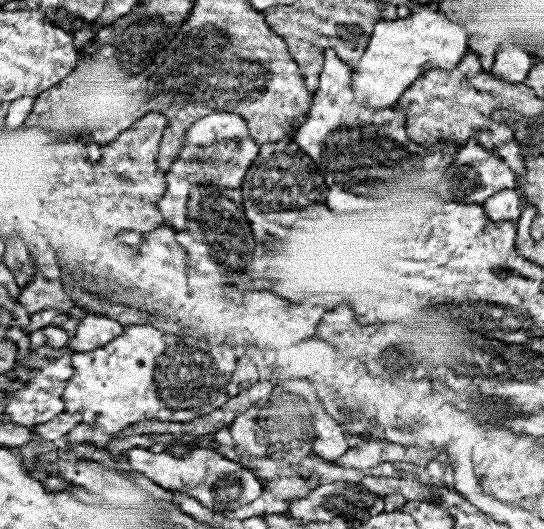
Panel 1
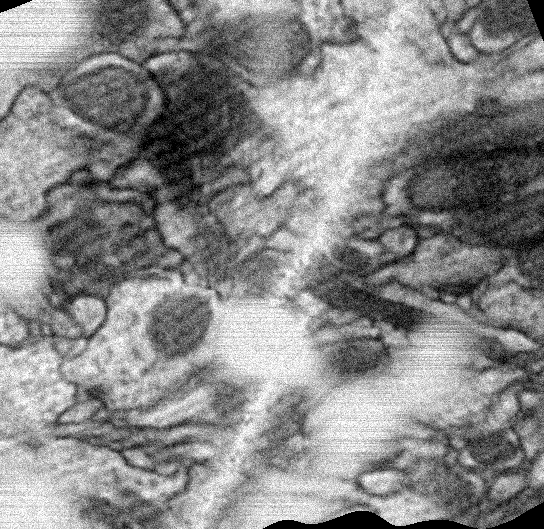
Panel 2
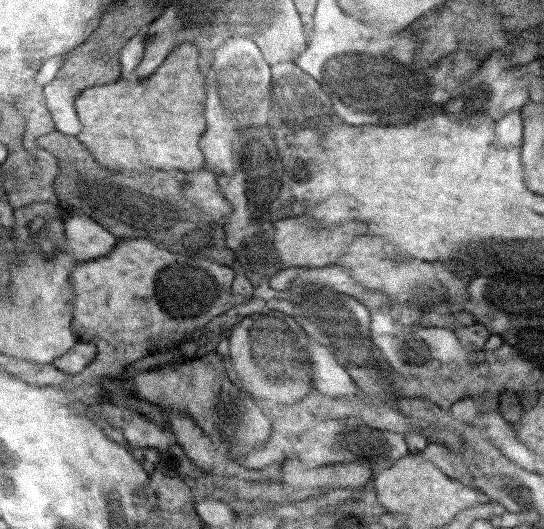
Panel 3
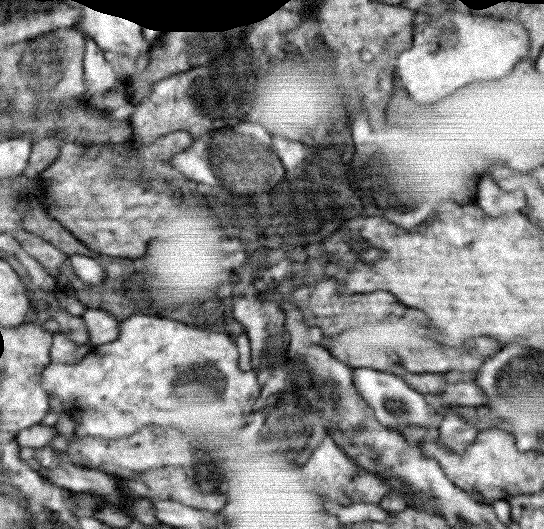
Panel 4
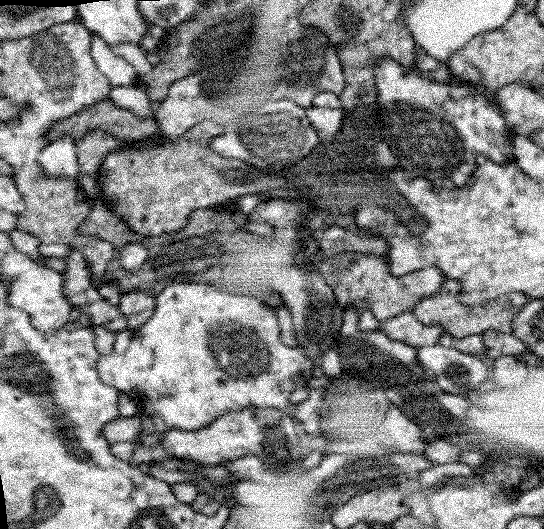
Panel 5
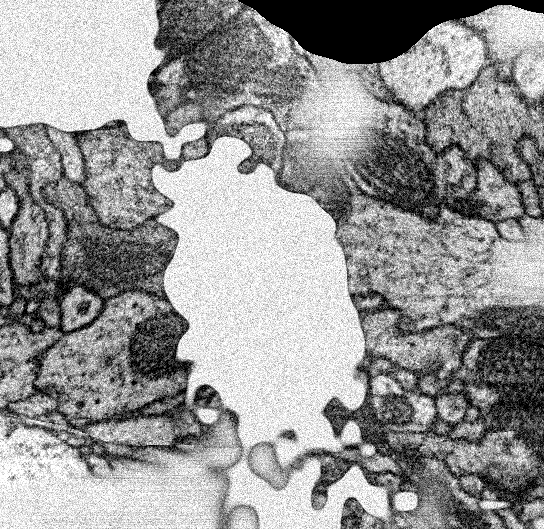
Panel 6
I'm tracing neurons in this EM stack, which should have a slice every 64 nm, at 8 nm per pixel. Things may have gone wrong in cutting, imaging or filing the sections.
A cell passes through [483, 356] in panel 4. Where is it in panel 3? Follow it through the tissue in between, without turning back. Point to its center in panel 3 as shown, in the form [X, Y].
[428, 286]

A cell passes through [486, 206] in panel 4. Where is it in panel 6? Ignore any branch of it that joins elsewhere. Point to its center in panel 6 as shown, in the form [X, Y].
[510, 231]

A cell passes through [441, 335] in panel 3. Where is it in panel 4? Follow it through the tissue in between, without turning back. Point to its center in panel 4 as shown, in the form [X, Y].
[394, 402]

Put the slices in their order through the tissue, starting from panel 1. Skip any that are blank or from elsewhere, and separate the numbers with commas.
1, 3, 6, 2, 5, 4

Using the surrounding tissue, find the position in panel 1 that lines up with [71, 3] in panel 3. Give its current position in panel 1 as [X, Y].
[47, 42]

